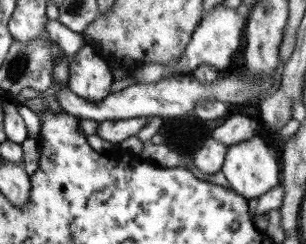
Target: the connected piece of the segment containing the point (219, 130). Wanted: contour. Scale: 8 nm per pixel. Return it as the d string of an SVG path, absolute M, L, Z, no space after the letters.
M239 114L229 115L229 117L222 121L221 125L217 125L212 129L209 136L213 140L230 146L231 144L247 140L251 135L255 134L258 123L260 121L253 120L247 116Z

